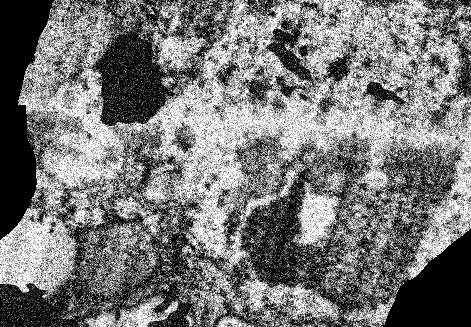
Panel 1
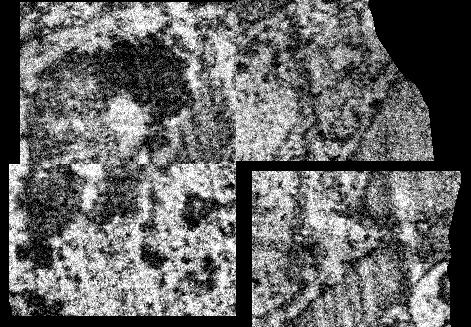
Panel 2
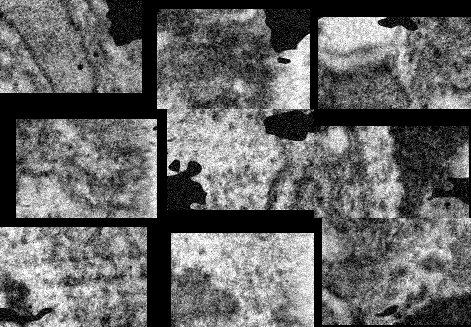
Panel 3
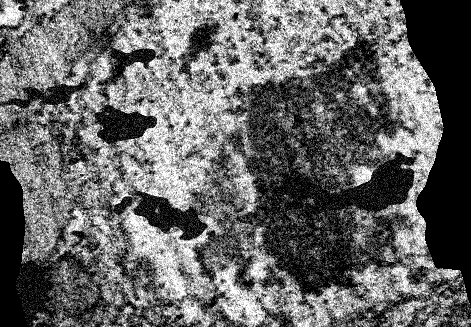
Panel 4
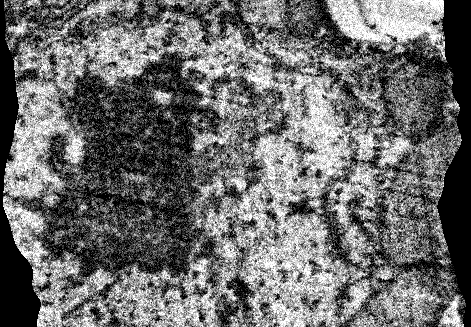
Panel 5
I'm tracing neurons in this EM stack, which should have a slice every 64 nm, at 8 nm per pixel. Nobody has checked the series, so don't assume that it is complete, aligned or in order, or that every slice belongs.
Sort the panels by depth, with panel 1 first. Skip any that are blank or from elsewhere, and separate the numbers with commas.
1, 2, 3, 4, 5

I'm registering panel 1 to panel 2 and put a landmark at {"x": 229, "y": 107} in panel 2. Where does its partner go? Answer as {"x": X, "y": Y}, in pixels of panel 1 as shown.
{"x": 224, "y": 182}

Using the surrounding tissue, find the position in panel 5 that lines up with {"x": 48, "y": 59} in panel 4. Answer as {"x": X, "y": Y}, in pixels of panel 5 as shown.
{"x": 377, "y": 321}

